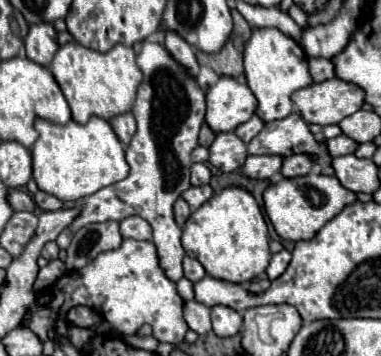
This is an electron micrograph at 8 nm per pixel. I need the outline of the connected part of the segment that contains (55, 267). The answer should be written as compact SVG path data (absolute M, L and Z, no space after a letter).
M59 259L51 261L47 267L41 267L41 269L39 269L37 279L35 279L35 283L33 283L33 289L39 293L39 291L51 287L63 273L65 273L65 263L61 263Z

